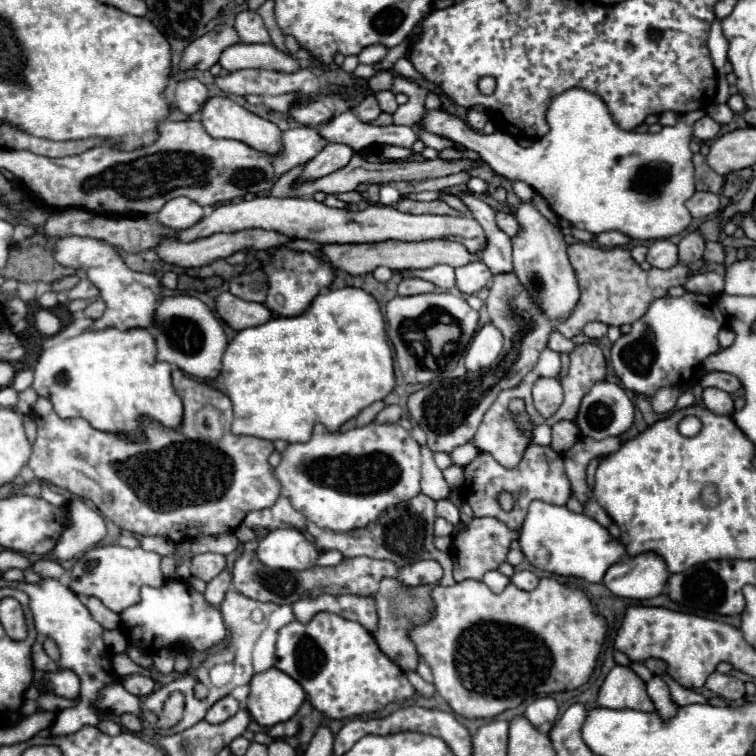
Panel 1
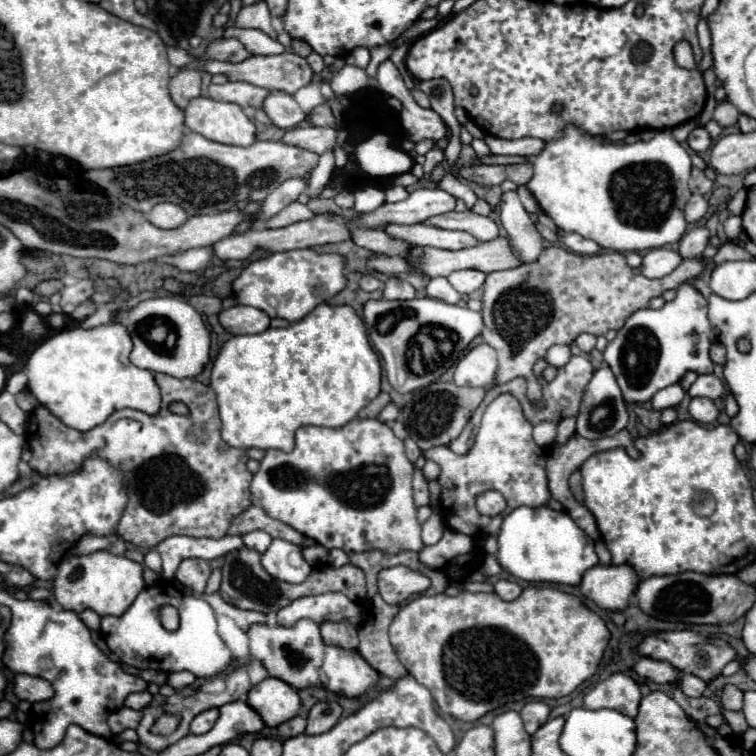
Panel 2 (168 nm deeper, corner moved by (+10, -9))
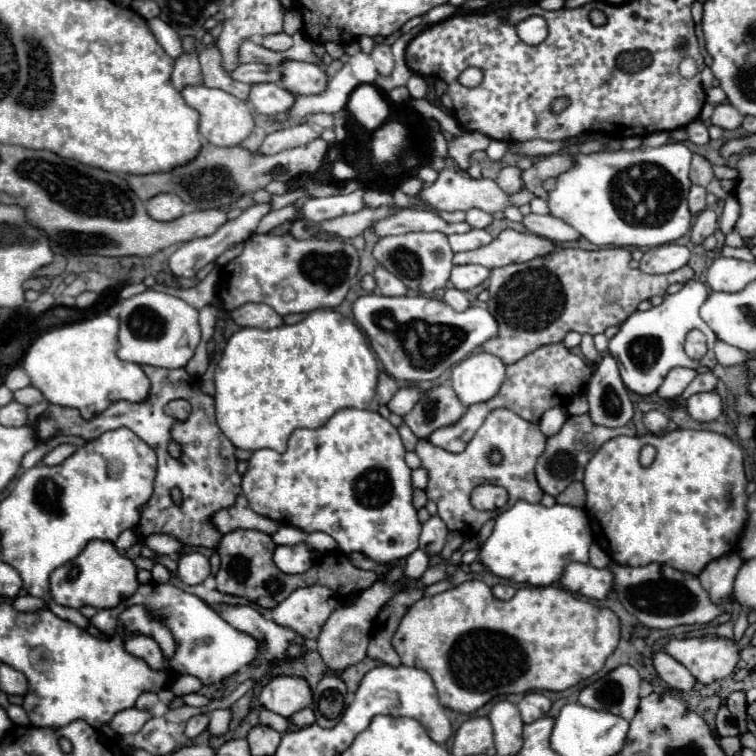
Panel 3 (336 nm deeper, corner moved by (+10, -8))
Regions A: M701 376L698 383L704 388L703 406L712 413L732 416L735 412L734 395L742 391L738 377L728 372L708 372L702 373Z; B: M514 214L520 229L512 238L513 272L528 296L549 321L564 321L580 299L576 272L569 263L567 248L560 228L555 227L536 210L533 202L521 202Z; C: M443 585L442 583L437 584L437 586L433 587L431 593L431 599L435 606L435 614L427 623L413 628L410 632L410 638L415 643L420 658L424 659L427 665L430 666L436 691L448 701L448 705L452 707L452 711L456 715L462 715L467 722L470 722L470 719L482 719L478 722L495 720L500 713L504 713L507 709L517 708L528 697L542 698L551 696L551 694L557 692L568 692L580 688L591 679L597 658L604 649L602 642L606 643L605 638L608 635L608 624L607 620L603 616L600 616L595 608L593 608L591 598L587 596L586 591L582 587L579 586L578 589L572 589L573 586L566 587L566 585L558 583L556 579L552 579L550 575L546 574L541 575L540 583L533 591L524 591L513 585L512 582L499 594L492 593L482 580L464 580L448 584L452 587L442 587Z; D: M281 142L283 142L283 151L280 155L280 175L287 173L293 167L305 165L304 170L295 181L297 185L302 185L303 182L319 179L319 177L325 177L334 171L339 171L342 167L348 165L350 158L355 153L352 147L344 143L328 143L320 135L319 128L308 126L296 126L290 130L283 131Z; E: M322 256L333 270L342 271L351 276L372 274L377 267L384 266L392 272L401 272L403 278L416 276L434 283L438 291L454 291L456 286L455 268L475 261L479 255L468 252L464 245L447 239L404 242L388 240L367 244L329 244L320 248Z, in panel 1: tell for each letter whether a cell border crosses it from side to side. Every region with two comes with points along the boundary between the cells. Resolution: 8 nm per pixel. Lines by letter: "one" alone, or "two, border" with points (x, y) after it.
A: two, border (704, 388), (716, 386), (733, 395)
B: one
C: one
D: two, border (328, 143), (316, 154), (304, 164)
E: two, border (454, 268), (449, 264), (440, 263), (427, 268), (404, 269), (401, 272)

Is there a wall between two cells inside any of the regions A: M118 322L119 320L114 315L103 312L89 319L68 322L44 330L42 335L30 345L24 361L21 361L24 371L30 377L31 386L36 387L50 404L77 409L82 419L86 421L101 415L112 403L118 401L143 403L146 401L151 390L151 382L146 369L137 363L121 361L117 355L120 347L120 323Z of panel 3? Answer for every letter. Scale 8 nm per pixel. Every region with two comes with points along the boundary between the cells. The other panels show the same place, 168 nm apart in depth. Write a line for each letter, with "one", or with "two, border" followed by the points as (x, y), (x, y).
A: one

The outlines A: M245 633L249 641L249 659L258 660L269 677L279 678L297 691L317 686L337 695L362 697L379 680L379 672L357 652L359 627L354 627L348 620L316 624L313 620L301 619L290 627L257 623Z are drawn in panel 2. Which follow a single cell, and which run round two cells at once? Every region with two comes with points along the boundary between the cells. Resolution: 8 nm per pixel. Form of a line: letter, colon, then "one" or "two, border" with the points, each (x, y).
A: two, border (319, 624), (319, 634), (326, 644), (356, 650)

